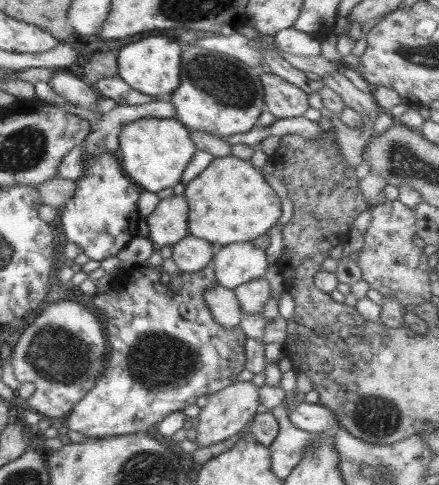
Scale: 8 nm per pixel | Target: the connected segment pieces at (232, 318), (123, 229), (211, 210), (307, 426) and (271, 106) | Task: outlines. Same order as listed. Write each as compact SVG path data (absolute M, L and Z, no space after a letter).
M215 284L203 292L206 306L220 326L231 329L239 324L241 308L234 289Z
M87 148L89 158L82 177L74 180L75 192L60 210L61 223L67 242L77 244L92 260L104 260L117 254L138 235L138 197L142 189L121 168L118 152Z
M234 155L214 157L212 163L198 177L191 180L185 188L188 205L187 225L189 234L211 242L215 247L230 243L251 242L258 236L269 232L282 214L281 200L266 177L256 170L250 161Z
M296 404L288 411L292 425L308 433L334 432L340 425L334 411L321 404Z
M262 72L261 83L265 90L264 102L267 111L277 119L303 116L308 110L308 94L294 84L286 82L283 77Z

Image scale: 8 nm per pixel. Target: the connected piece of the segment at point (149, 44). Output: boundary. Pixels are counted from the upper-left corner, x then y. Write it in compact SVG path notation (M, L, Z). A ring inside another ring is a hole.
M150 36L140 42L128 44L116 54L118 76L135 91L167 99L180 84L181 52L184 47L184 44L176 44L174 40L162 36Z

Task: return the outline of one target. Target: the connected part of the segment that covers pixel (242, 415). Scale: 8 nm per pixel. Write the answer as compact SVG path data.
M236 381L227 388L213 393L208 397L208 404L197 416L200 422L196 428L198 436L194 443L198 448L204 448L232 438L257 414L256 409L258 409L258 388L252 382Z

